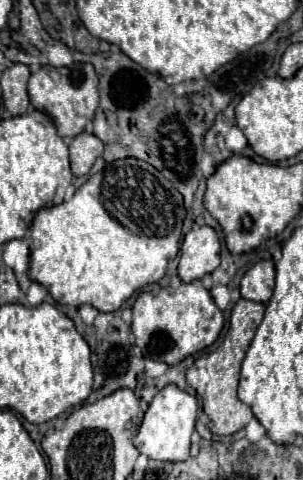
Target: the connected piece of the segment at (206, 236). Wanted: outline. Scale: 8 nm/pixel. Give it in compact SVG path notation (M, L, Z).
M204 225L186 233L180 249L178 275L184 283L202 279L220 265L220 239L218 233Z

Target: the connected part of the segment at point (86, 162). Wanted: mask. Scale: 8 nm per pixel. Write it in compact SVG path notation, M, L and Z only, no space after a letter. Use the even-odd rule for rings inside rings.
M92 133L76 135L72 139L72 143L70 143L72 173L78 175L78 177L86 175L92 169L96 157L102 155L102 149L104 149L104 145L102 145L102 141L96 135L92 135Z

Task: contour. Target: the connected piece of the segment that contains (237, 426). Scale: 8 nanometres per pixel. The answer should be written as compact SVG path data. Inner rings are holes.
M240 299L230 315L230 329L224 337L224 341L220 343L218 349L198 357L194 361L194 365L186 371L186 381L192 389L196 389L196 393L202 399L202 409L204 413L210 417L210 425L208 429L216 435L232 435L236 431L240 431L254 415L250 405L242 403L236 395L236 387L238 387L238 379L240 379L240 363L248 351L248 345L262 321L264 315L264 303L256 303L256 301L248 301L248 299Z

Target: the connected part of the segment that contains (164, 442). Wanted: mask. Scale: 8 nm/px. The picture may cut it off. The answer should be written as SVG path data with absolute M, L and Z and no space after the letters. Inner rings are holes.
M170 383L158 391L144 413L134 445L140 453L156 461L184 461L190 455L190 435L198 417L198 401L194 395L182 391L178 385Z

